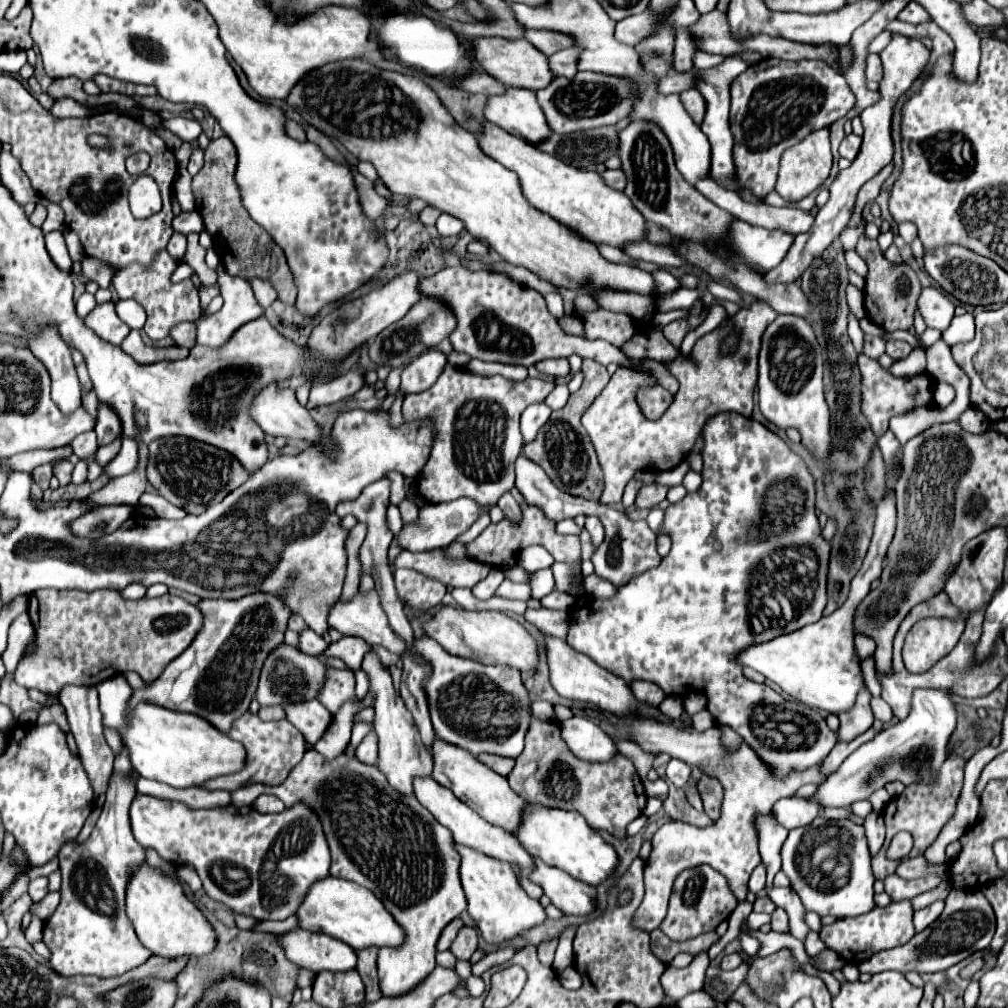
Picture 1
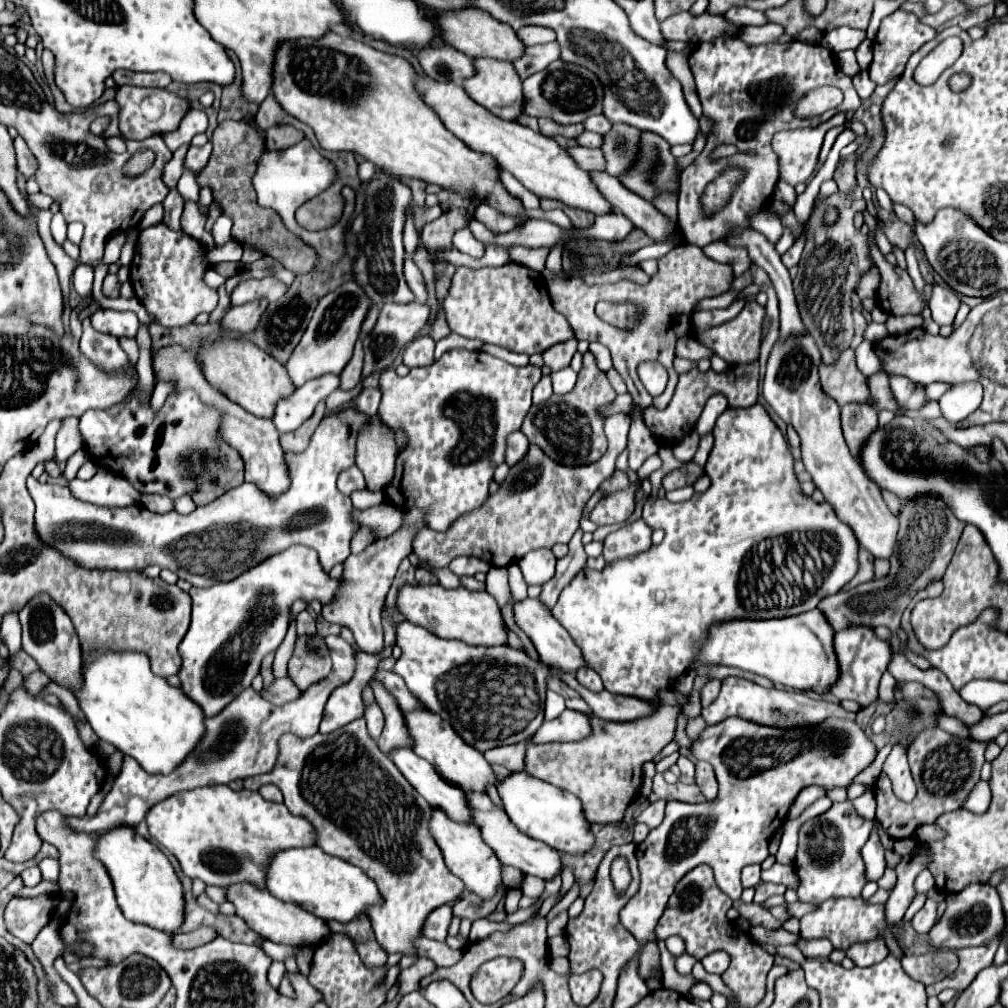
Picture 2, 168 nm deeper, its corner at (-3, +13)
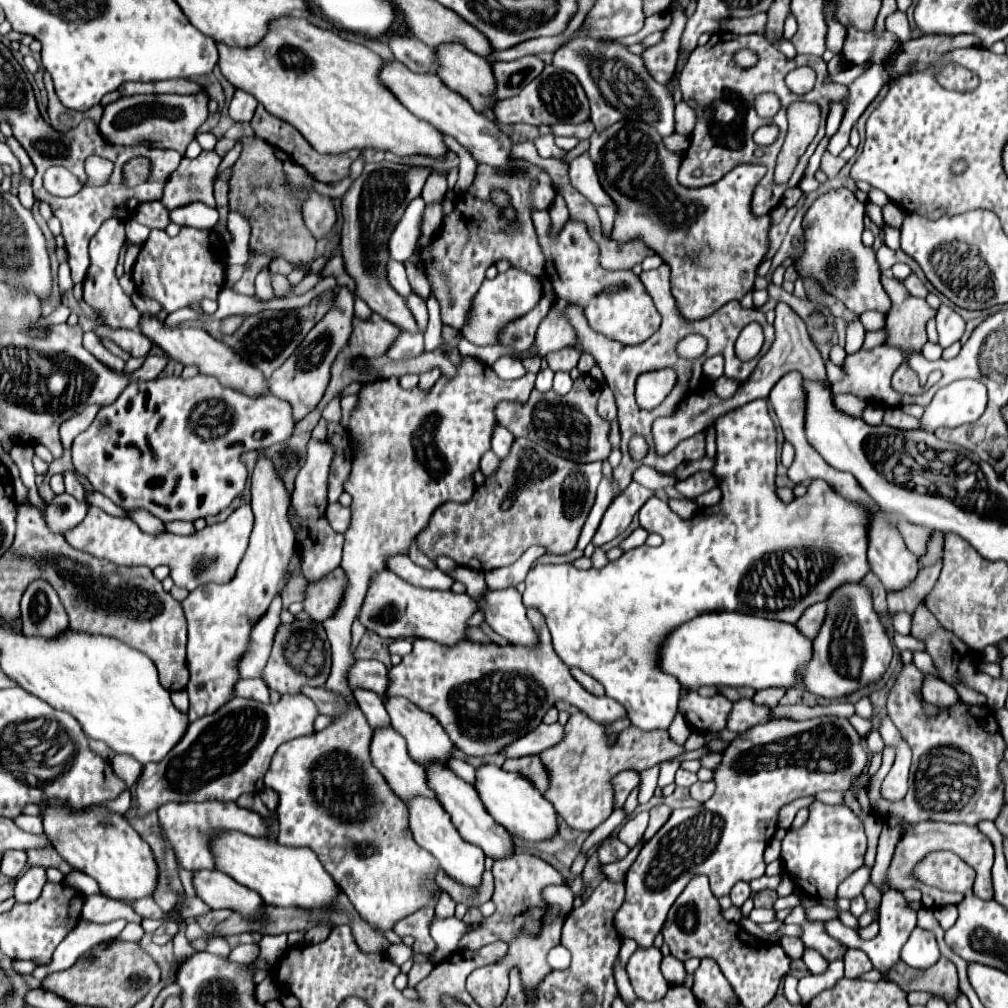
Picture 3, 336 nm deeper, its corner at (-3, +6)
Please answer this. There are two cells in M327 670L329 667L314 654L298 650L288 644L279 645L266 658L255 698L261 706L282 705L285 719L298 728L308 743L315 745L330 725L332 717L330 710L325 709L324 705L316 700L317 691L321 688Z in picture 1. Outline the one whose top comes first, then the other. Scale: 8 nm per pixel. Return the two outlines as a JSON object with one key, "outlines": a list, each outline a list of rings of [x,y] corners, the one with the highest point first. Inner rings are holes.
{"outlines":[[[[288,644],[279,645],[266,658],[263,666],[255,698],[259,705],[284,705],[286,702],[302,702],[317,697],[317,691],[321,688],[323,676],[329,667],[317,659],[314,654],[301,651]]],[[[316,698],[302,702],[286,702],[283,705],[285,719],[295,725],[304,738],[315,745],[331,723],[332,713]]]]}

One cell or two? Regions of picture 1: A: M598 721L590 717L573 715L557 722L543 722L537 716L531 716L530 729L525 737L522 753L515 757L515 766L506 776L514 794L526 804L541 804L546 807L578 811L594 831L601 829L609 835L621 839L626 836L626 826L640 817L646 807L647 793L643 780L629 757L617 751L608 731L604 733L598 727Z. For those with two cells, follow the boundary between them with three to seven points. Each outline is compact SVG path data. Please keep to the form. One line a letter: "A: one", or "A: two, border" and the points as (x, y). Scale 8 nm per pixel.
A: two, border (558, 723), (558, 733), (562, 742), (582, 760), (607, 760), (618, 752)

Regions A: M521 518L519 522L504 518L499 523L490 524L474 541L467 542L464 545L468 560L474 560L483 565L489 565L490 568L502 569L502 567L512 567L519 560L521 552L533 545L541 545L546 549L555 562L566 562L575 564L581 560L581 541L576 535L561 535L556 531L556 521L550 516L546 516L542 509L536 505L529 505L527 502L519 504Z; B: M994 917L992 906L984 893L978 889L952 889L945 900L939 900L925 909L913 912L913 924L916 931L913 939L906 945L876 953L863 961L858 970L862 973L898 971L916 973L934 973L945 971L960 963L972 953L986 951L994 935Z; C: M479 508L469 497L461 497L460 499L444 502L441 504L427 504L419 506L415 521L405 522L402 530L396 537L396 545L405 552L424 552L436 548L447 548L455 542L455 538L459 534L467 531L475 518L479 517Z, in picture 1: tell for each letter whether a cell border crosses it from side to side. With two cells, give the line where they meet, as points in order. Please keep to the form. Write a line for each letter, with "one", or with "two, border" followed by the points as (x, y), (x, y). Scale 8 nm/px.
A: one
B: two, border (945, 900), (944, 907), (937, 918), (923, 930), (916, 933)
C: one

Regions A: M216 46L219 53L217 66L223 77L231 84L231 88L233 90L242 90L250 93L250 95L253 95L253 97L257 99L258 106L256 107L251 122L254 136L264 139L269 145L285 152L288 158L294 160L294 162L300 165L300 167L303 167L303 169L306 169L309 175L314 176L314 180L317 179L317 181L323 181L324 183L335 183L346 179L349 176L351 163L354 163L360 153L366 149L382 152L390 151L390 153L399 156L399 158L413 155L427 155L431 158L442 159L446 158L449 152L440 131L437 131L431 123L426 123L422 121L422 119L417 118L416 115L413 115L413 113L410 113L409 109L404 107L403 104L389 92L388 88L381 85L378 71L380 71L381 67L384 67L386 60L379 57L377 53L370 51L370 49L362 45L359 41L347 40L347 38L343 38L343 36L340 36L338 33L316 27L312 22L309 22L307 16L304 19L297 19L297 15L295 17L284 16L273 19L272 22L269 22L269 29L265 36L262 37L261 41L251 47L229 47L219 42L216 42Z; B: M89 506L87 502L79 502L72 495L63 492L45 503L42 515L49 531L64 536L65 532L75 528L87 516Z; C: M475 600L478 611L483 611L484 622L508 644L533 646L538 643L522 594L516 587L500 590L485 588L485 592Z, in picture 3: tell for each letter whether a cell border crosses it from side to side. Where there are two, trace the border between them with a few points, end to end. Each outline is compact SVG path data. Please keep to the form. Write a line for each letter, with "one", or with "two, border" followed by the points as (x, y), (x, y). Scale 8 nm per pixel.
A: two, border (258, 104), (289, 123), (318, 151), (361, 151)
B: one
C: one

